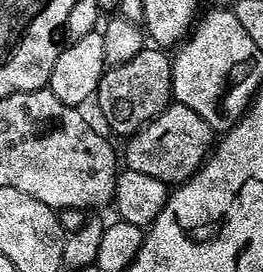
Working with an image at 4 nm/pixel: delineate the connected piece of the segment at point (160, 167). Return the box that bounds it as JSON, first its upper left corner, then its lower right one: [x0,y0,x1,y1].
[123,102,214,186]

